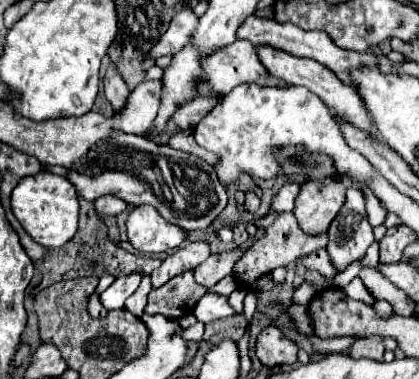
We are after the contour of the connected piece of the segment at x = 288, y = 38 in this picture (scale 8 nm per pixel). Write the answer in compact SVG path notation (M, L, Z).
M252 16L252 18L246 18L244 20L244 26L240 26L238 30L238 38L242 40L248 40L252 42L254 46L262 46L262 44L270 44L274 48L280 48L284 52L290 52L294 56L302 56L302 58L312 58L316 62L320 62L322 66L330 68L344 84L350 84L348 80L348 70L350 68L358 68L358 66L376 66L376 56L370 54L370 52L352 52L352 50L344 50L344 48L338 48L328 34L324 32L304 32L302 28L298 28L296 24L278 24L276 20L266 20L266 18L258 18L258 16Z

